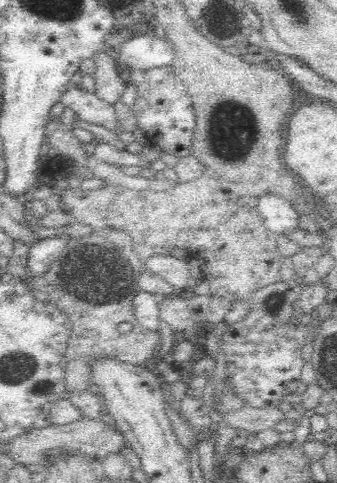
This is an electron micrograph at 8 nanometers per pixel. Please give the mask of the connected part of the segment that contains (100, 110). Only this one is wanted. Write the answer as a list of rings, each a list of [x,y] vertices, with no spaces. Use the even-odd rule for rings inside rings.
[[[71,80],[62,91],[59,102],[62,106],[71,108],[74,116],[90,124],[98,124],[117,131],[118,111],[112,104],[100,99],[94,91],[86,91]]]

